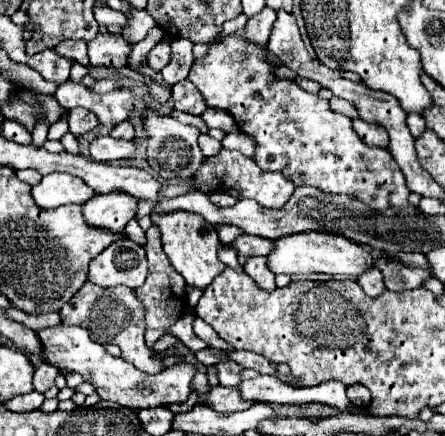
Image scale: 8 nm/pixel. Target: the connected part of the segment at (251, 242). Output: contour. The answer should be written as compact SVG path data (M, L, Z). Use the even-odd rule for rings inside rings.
M242 235L232 243L240 255L244 257L254 257L254 255L270 255L274 249L274 241L262 239L258 235Z

